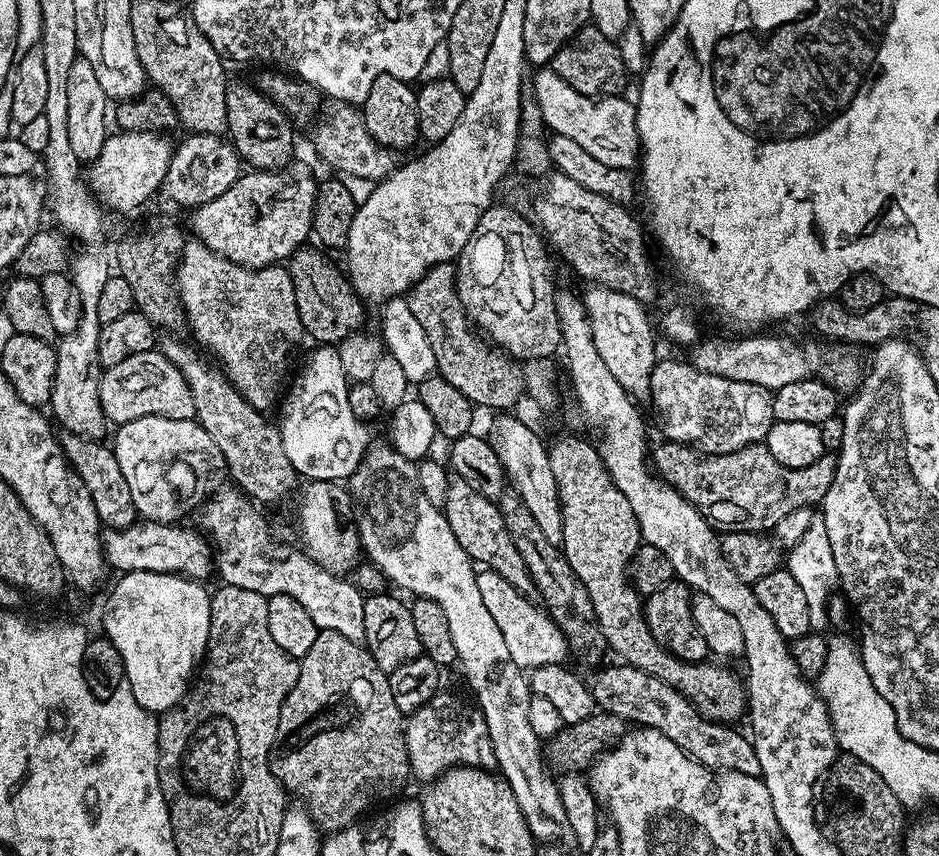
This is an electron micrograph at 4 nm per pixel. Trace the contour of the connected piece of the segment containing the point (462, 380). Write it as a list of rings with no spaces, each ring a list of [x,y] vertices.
[[[455,263],[435,264],[418,283],[412,285],[406,299],[410,310],[414,310],[414,318],[422,322],[422,330],[426,330],[430,346],[434,346],[438,375],[446,378],[450,386],[462,390],[462,394],[466,394],[466,398],[470,398],[473,405],[481,409],[515,409],[512,407],[519,402],[520,396],[525,395],[521,365],[514,362],[507,352],[494,350],[493,345],[483,335],[473,331],[467,323],[460,324],[462,307],[456,289]]]

